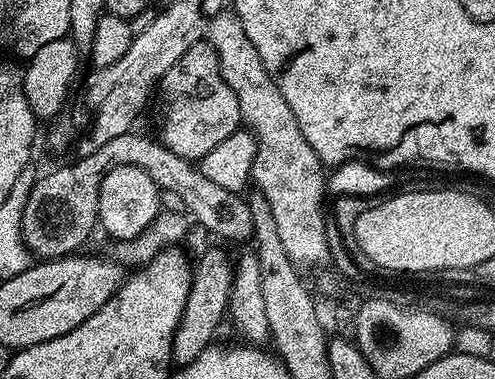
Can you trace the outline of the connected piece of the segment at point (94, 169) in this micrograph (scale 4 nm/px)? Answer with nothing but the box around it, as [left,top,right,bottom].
[39,133,253,239]

